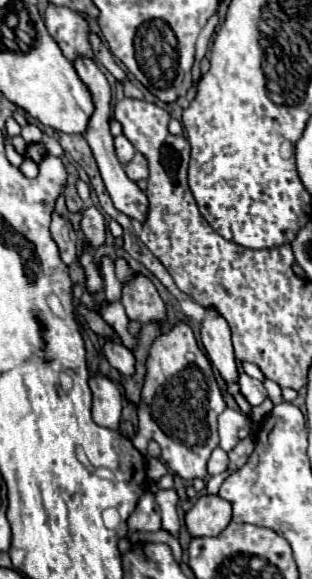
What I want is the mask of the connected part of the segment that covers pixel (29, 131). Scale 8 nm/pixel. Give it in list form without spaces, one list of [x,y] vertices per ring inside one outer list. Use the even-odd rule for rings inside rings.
[[[26,125],[26,127],[22,127],[22,137],[24,137],[24,141],[26,143],[38,143],[38,141],[42,141],[42,131],[36,127],[36,125]]]

